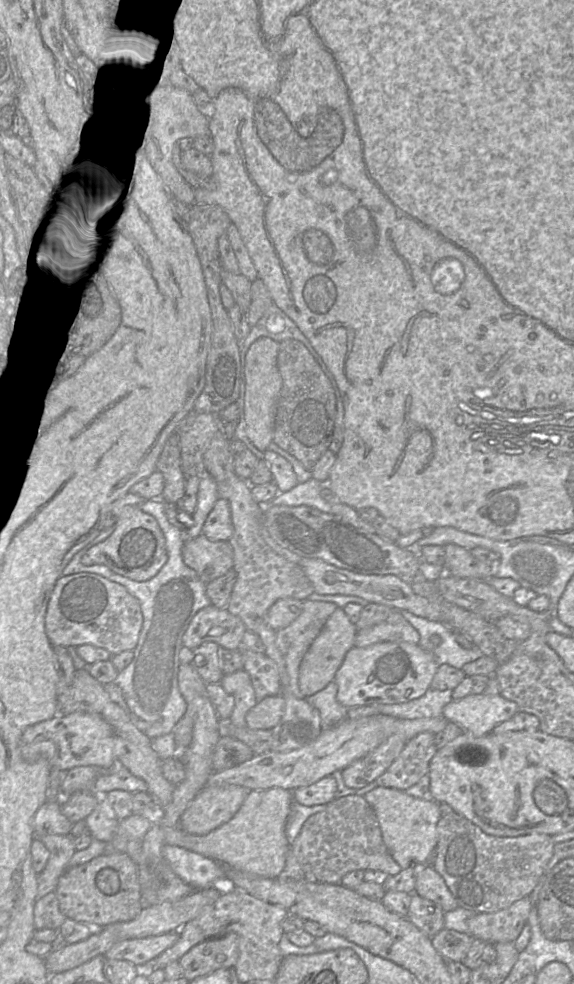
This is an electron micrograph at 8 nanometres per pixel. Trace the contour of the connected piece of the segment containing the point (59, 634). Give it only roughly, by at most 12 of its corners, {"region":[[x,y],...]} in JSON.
{"region":[[89,572],[62,575],[45,614],[53,646],[137,646],[139,600]]}

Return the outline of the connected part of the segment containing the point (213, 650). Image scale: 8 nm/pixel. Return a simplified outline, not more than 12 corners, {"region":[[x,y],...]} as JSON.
{"region":[[205,642],[190,665],[206,684],[220,683],[222,649]]}

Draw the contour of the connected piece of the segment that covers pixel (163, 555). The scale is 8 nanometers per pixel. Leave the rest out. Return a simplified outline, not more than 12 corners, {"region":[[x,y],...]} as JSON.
{"region":[[126,505],[82,563],[106,565],[135,581],[168,560],[156,518]]}

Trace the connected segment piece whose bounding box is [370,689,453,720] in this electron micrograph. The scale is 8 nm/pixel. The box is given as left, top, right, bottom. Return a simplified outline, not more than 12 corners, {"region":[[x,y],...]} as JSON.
{"region":[[429,689],[401,704],[378,704],[373,715],[440,718],[452,690]]}

